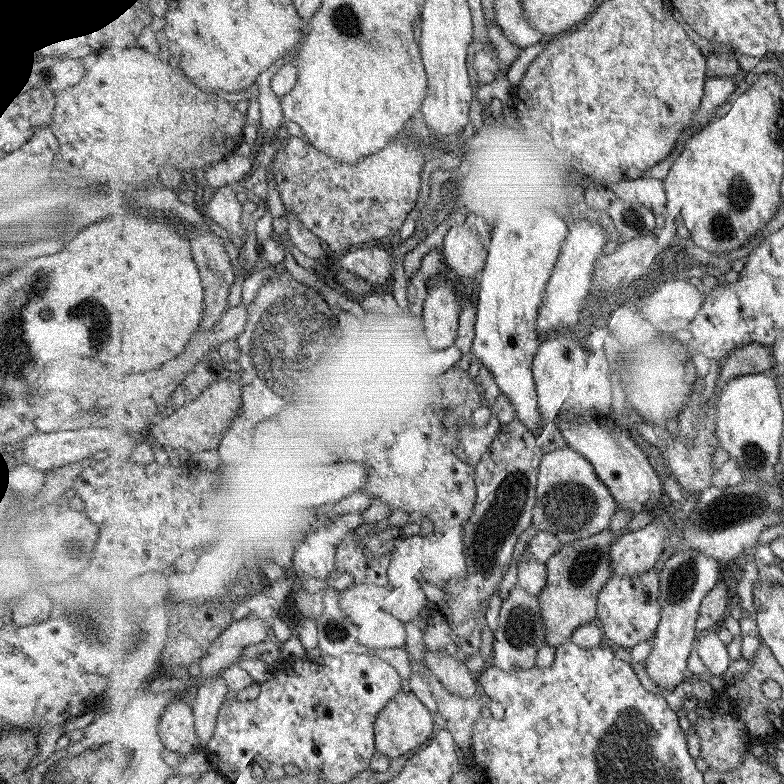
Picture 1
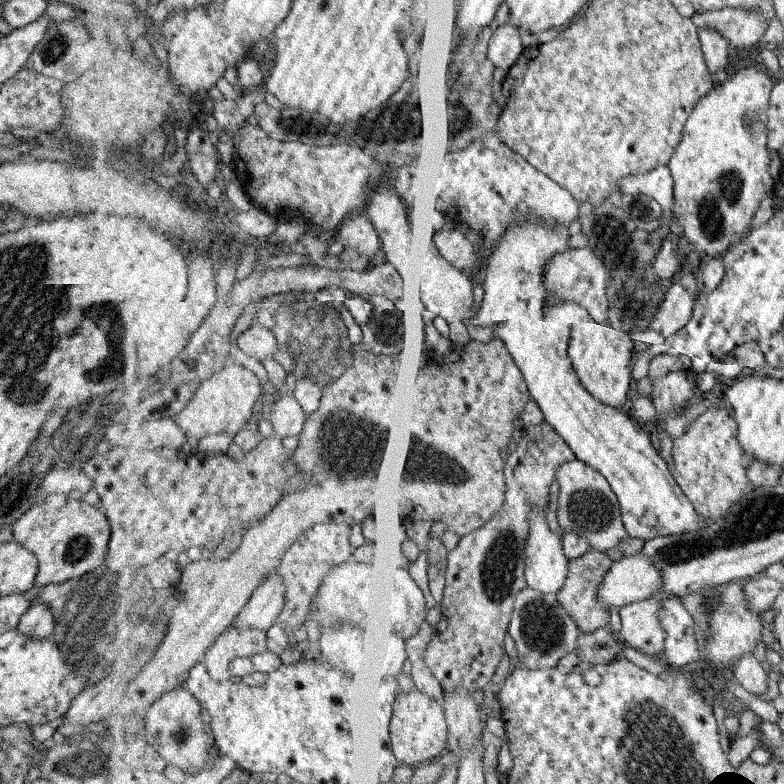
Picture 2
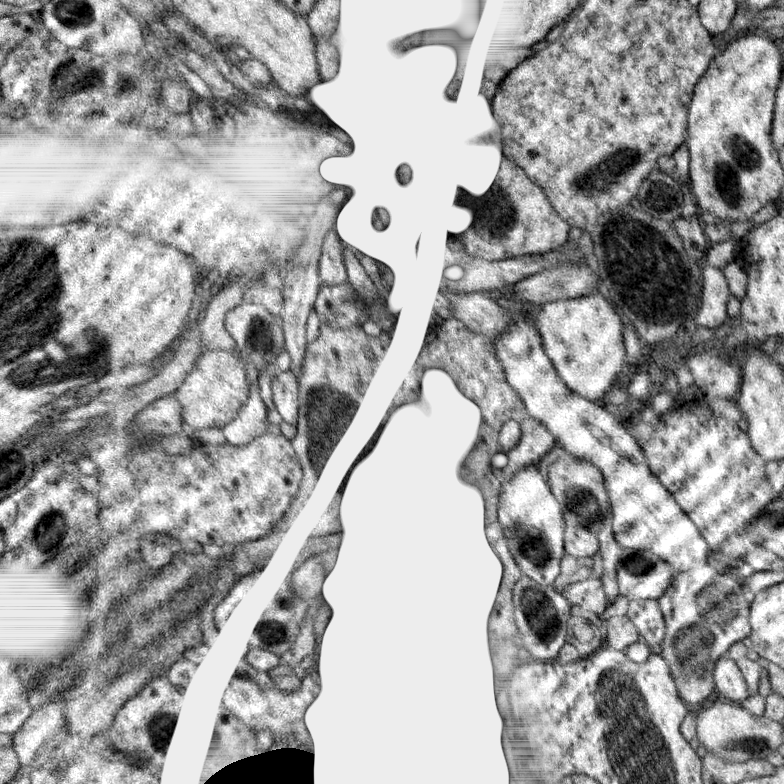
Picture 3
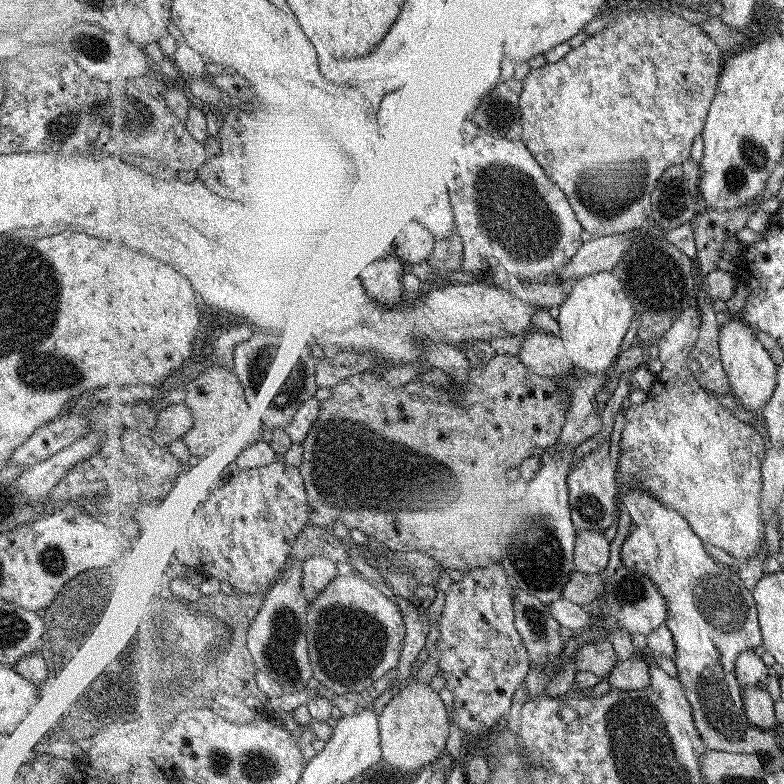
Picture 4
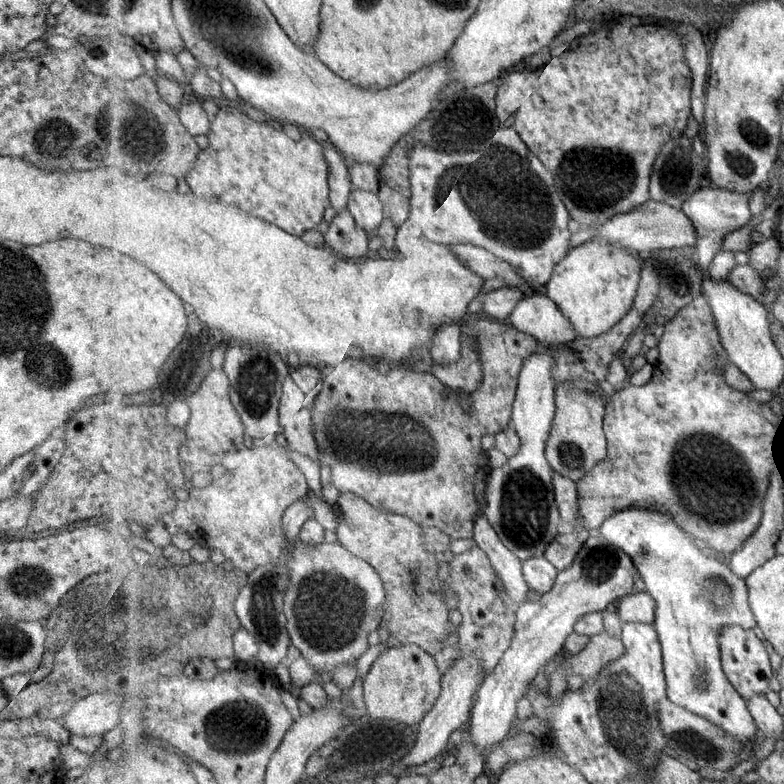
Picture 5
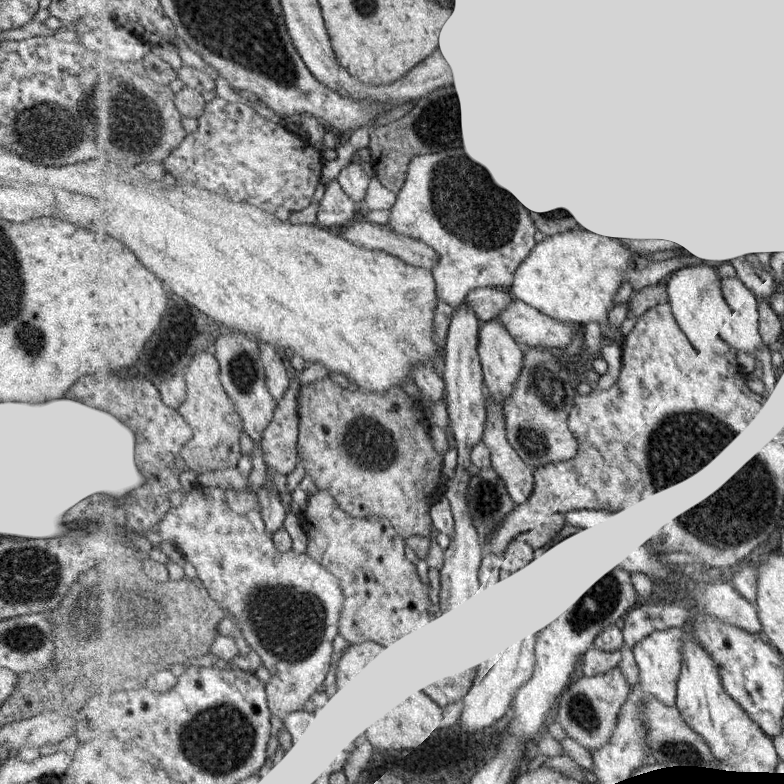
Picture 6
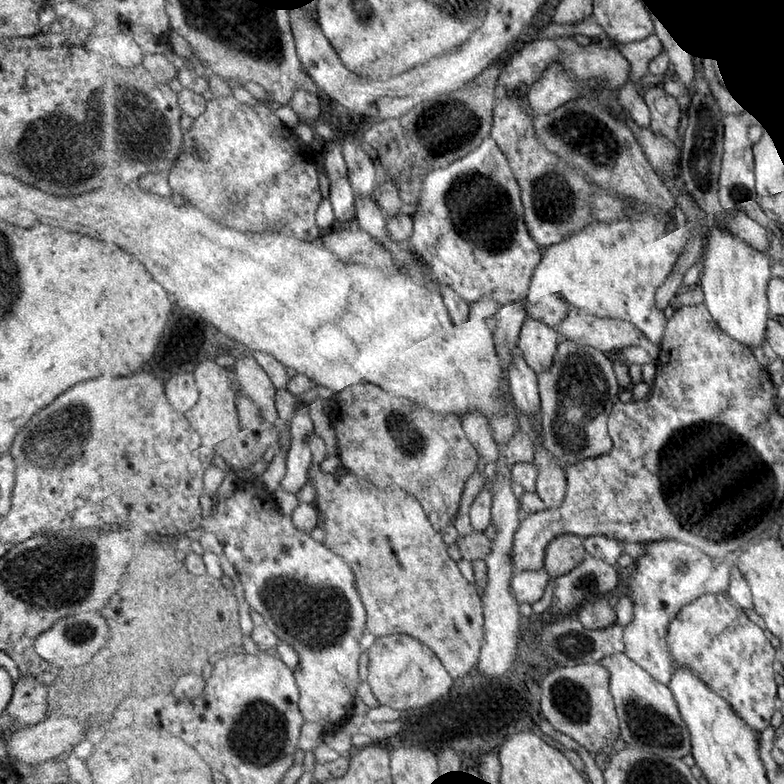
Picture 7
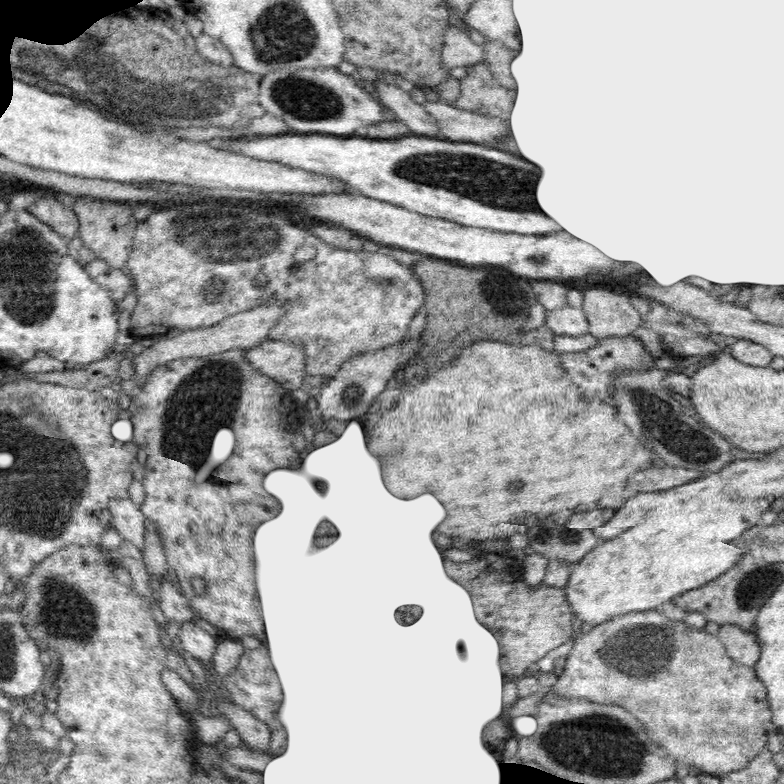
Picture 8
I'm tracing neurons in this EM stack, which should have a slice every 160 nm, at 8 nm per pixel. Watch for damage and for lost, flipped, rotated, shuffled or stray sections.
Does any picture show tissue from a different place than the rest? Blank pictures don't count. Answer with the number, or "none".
8

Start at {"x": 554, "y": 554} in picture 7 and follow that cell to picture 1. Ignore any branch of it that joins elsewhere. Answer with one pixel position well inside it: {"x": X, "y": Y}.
{"x": 578, "y": 572}

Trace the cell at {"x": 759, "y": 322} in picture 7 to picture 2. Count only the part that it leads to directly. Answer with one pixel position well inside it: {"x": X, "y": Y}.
{"x": 767, "y": 413}

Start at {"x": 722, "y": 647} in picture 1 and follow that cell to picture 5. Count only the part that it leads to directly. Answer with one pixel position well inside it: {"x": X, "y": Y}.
{"x": 771, "y": 723}

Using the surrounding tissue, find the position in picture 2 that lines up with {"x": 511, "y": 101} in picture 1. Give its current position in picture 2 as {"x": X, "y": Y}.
{"x": 515, "y": 89}

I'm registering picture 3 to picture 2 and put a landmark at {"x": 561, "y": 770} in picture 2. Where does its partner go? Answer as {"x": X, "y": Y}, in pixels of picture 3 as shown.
{"x": 558, "y": 757}

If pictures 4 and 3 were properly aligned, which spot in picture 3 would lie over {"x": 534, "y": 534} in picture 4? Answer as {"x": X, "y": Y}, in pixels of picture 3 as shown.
{"x": 524, "y": 514}

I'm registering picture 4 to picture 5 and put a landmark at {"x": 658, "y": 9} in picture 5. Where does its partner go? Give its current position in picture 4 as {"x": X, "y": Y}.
{"x": 664, "y": 21}

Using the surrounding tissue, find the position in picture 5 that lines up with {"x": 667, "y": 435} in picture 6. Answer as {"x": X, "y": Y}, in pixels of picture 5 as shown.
{"x": 676, "y": 445}

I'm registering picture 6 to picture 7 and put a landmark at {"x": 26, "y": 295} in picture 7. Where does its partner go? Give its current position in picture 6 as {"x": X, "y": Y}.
{"x": 17, "y": 282}

